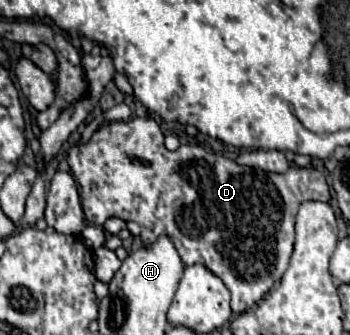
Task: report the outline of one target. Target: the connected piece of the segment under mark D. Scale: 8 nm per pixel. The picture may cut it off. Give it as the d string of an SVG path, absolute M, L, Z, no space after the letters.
M130 118L128 122L108 122L104 126L100 126L86 144L78 142L70 148L68 152L68 166L70 170L74 172L74 180L76 184L80 186L80 202L82 202L82 210L86 214L86 220L94 226L102 226L106 222L106 218L122 218L122 220L134 220L136 224L140 224L142 228L142 240L144 244L152 244L158 236L166 234L170 236L170 240L174 242L182 262L186 266L190 264L204 264L208 266L224 284L226 288L230 290L232 294L232 310L236 314L242 314L246 310L250 310L258 300L262 300L262 296L282 278L282 274L286 272L288 268L288 262L290 262L290 256L292 256L292 246L294 246L294 218L296 218L296 212L298 212L298 206L306 200L322 200L322 202L328 202L330 200L330 190L328 190L328 184L326 184L326 178L322 172L318 172L314 166L306 166L306 168L300 168L296 164L292 164L288 168L288 172L284 174L270 174L270 172L264 172L264 170L254 170L250 166L242 166L238 164L236 160L230 160L222 154L216 154L216 152L210 152L198 144L182 144L178 150L170 152L166 146L164 146L164 134L160 132L160 126L152 120L152 118Z

